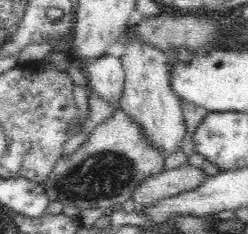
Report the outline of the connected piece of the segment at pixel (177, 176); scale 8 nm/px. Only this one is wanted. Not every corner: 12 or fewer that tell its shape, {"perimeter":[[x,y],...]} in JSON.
{"perimeter":[[181,165],[135,188],[136,206],[190,191],[209,176]]}

